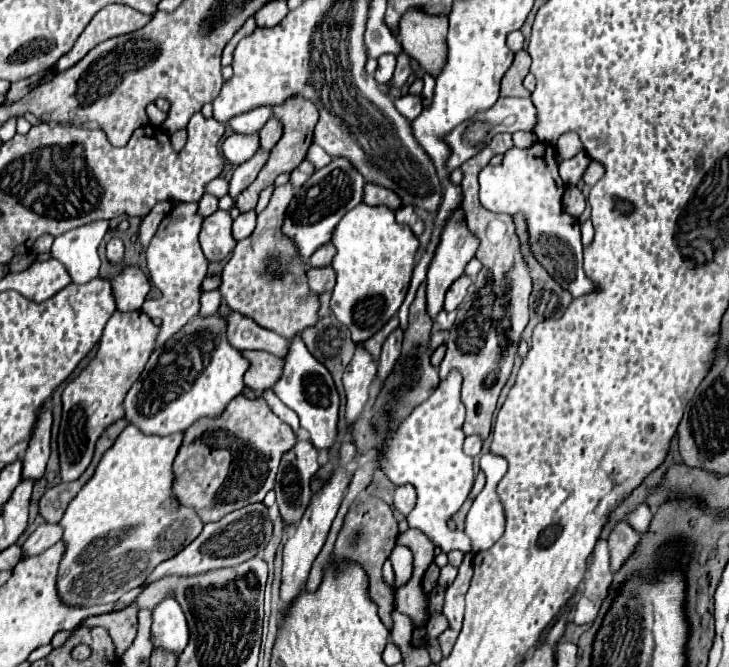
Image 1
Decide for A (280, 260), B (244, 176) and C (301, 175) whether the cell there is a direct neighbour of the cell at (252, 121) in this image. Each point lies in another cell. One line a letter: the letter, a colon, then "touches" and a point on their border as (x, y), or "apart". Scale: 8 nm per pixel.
A: apart
B: apart
C: apart

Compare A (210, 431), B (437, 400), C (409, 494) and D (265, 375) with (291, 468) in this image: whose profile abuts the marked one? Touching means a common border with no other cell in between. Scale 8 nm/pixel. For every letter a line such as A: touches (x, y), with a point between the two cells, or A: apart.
A: touches (279, 462)
B: apart
C: apart
D: apart

